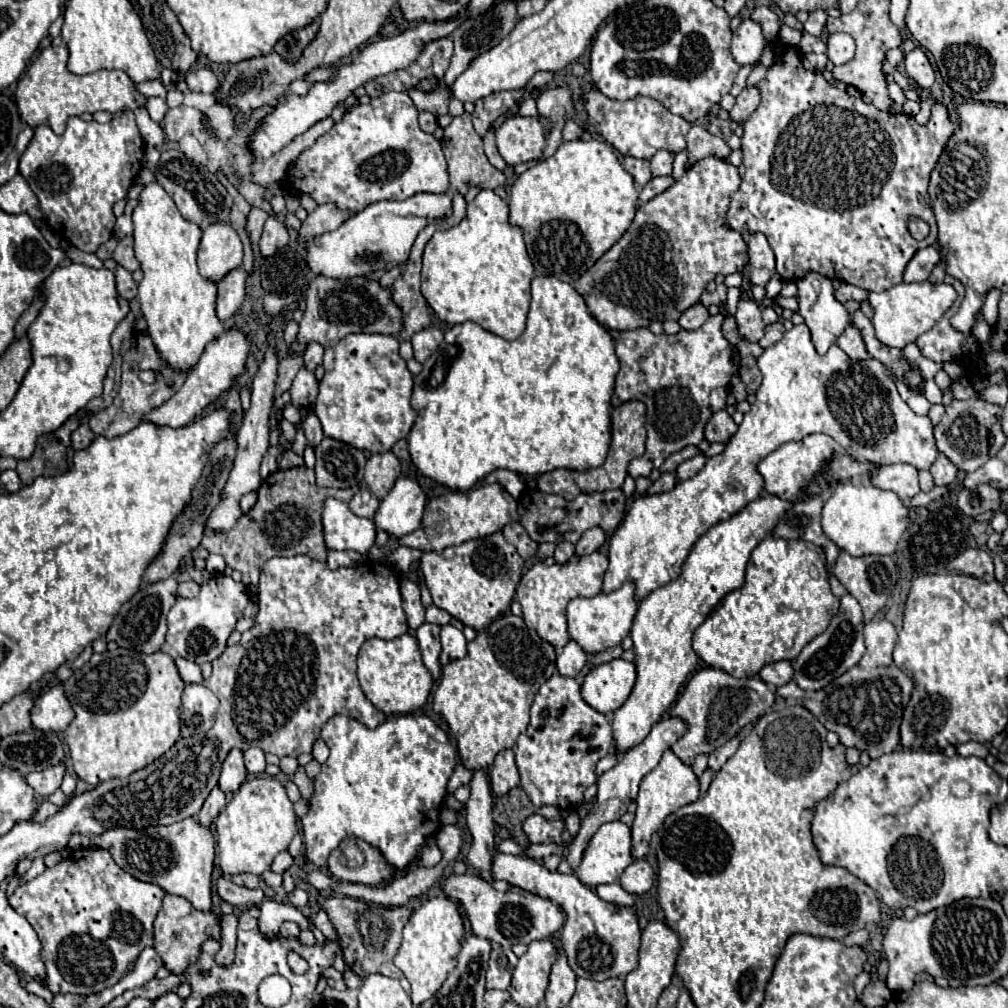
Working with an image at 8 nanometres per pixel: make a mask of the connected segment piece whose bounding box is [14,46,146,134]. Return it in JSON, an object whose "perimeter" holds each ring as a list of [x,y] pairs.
{"perimeter":[[[48,46],[44,48],[38,58],[28,66],[28,70],[18,80],[14,98],[18,106],[20,120],[26,122],[30,128],[36,126],[50,126],[56,134],[64,132],[66,120],[70,116],[80,116],[84,112],[118,112],[118,110],[134,110],[138,106],[144,106],[144,98],[134,90],[132,80],[120,72],[120,70],[98,70],[92,74],[76,76],[66,70],[68,60],[68,48],[66,46]]]}

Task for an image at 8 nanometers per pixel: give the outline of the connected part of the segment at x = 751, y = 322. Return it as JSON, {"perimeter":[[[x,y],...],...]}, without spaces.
{"perimeter":[[[740,300],[738,310],[734,314],[738,324],[738,334],[748,342],[758,342],[764,336],[762,310],[754,300]]]}

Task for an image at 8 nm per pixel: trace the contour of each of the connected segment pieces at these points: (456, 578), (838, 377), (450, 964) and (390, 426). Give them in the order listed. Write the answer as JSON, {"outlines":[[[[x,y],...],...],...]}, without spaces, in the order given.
{"outlines":[[[[496,532],[486,538],[450,546],[442,552],[424,552],[420,558],[420,568],[434,606],[446,610],[464,626],[478,632],[510,610],[516,596],[516,586],[522,578],[524,560],[518,556],[516,548],[506,542],[500,532]]],[[[804,324],[794,326],[782,336],[782,340],[766,348],[758,358],[758,368],[762,372],[762,384],[756,390],[756,402],[752,404],[750,412],[744,414],[744,420],[738,426],[736,434],[726,444],[726,450],[720,456],[712,456],[696,476],[678,482],[672,492],[654,494],[654,496],[646,494],[632,502],[632,508],[628,508],[622,524],[610,538],[610,548],[608,548],[610,564],[602,584],[604,594],[618,590],[624,582],[634,582],[636,584],[634,594],[636,600],[640,602],[652,590],[676,580],[690,548],[708,528],[712,528],[722,520],[728,520],[748,502],[760,498],[764,482],[760,474],[756,474],[756,466],[786,442],[796,442],[808,434],[822,432],[832,436],[842,448],[846,450],[852,448],[854,458],[868,458],[868,462],[880,462],[880,464],[904,462],[914,466],[916,470],[928,470],[940,454],[934,442],[932,434],[934,428],[930,418],[918,416],[908,408],[908,404],[900,398],[896,384],[886,376],[882,362],[868,358],[864,362],[858,362],[856,366],[836,344],[824,356],[820,356],[814,350],[814,344],[810,340],[810,330]]],[[[446,896],[432,898],[424,902],[404,926],[404,938],[394,956],[394,964],[404,972],[406,980],[410,982],[410,998],[414,1006],[424,1004],[430,1000],[444,984],[448,972],[456,966],[456,954],[460,952],[460,938],[464,936],[462,918],[458,912],[456,902]]],[[[348,334],[338,344],[326,348],[322,366],[326,374],[320,382],[320,394],[314,404],[314,414],[320,418],[326,436],[348,442],[350,446],[368,452],[388,452],[400,438],[408,436],[416,420],[416,412],[410,406],[412,374],[398,354],[398,340],[394,336]]]]}

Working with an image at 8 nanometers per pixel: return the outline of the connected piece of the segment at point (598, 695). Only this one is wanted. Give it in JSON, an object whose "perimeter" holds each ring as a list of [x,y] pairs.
{"perimeter":[[[616,658],[592,668],[582,684],[582,698],[600,714],[616,712],[632,692],[636,664]]]}

